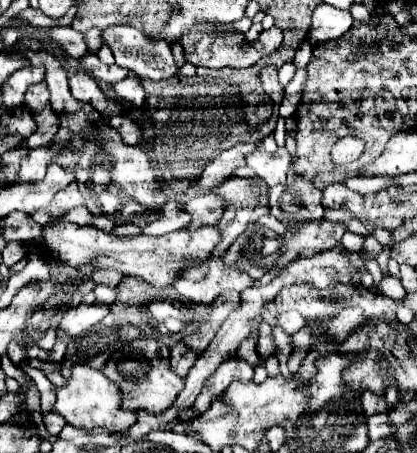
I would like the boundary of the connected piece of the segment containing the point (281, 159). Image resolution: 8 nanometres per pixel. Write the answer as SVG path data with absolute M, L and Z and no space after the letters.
M286 147L278 149L276 153L266 153L264 149L258 149L248 155L246 163L250 169L254 169L254 173L260 173L260 179L264 179L268 187L274 187L286 181L286 173L292 167L292 155Z

